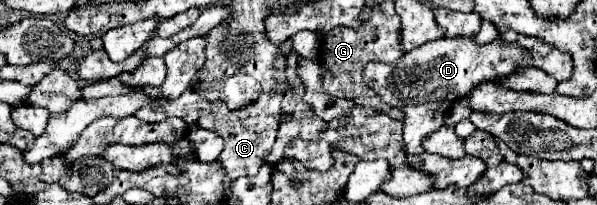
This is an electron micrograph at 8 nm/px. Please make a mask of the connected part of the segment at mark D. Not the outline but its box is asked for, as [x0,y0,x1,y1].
[364,40,528,154]

